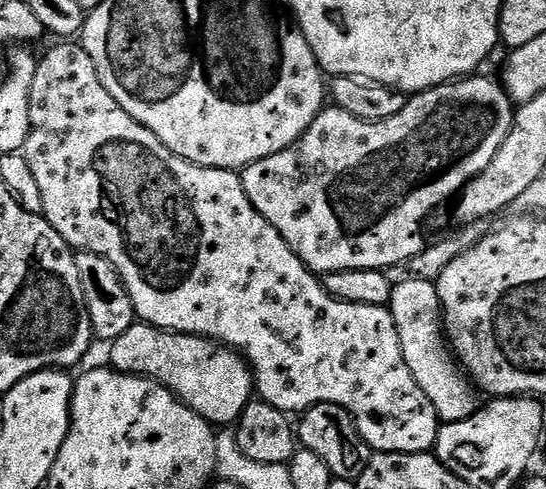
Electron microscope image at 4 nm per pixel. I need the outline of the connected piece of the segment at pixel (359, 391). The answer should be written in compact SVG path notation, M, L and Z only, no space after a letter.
M65 40L62 46L54 48L50 54L41 54L35 68L35 80L31 84L31 128L24 148L27 164L31 164L31 172L39 184L39 192L43 196L41 214L67 240L74 251L82 254L101 254L112 264L115 272L123 280L127 292L131 296L134 315L148 326L160 330L170 330L176 334L194 334L200 338L210 338L237 351L253 372L253 384L258 399L271 408L279 408L284 414L297 416L310 410L320 402L330 402L342 406L353 417L359 436L374 452L386 454L427 454L436 447L439 419L431 400L427 400L427 392L415 384L415 376L411 376L411 368L407 368L407 360L403 356L403 348L399 344L399 332L393 319L393 313L383 306L371 304L351 304L341 302L326 292L322 279L301 263L299 256L279 236L279 232L247 200L247 192L241 183L240 173L236 170L216 170L210 166L196 166L195 163L173 154L143 124L134 120L124 108L103 88L99 76L95 72L95 64L91 56L87 56L84 46L73 40Z

